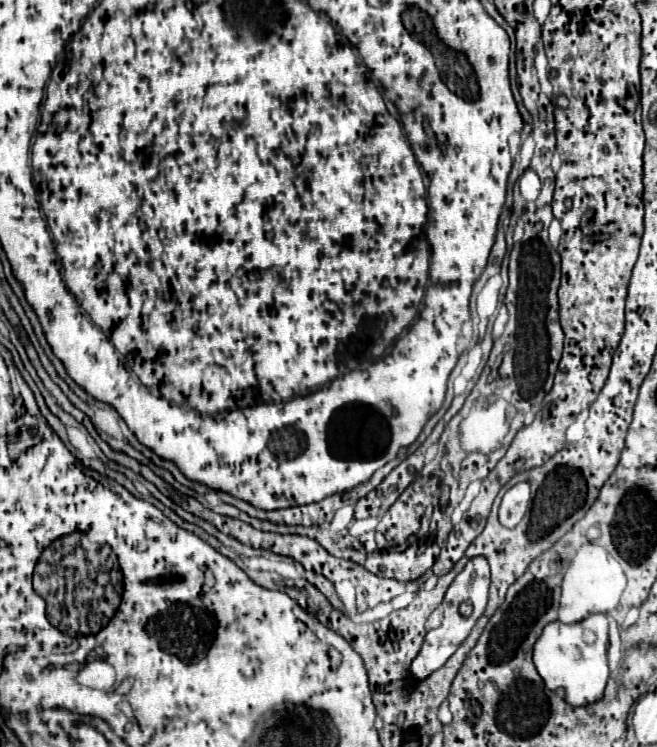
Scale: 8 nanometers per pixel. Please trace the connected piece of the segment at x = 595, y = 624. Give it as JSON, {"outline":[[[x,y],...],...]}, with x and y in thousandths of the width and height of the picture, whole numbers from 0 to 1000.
{"outline":[[[919,822],[895,825],[877,835],[840,833],[813,862],[813,889],[837,924],[858,924],[868,945],[895,945],[916,934],[925,910],[925,827]]]}

